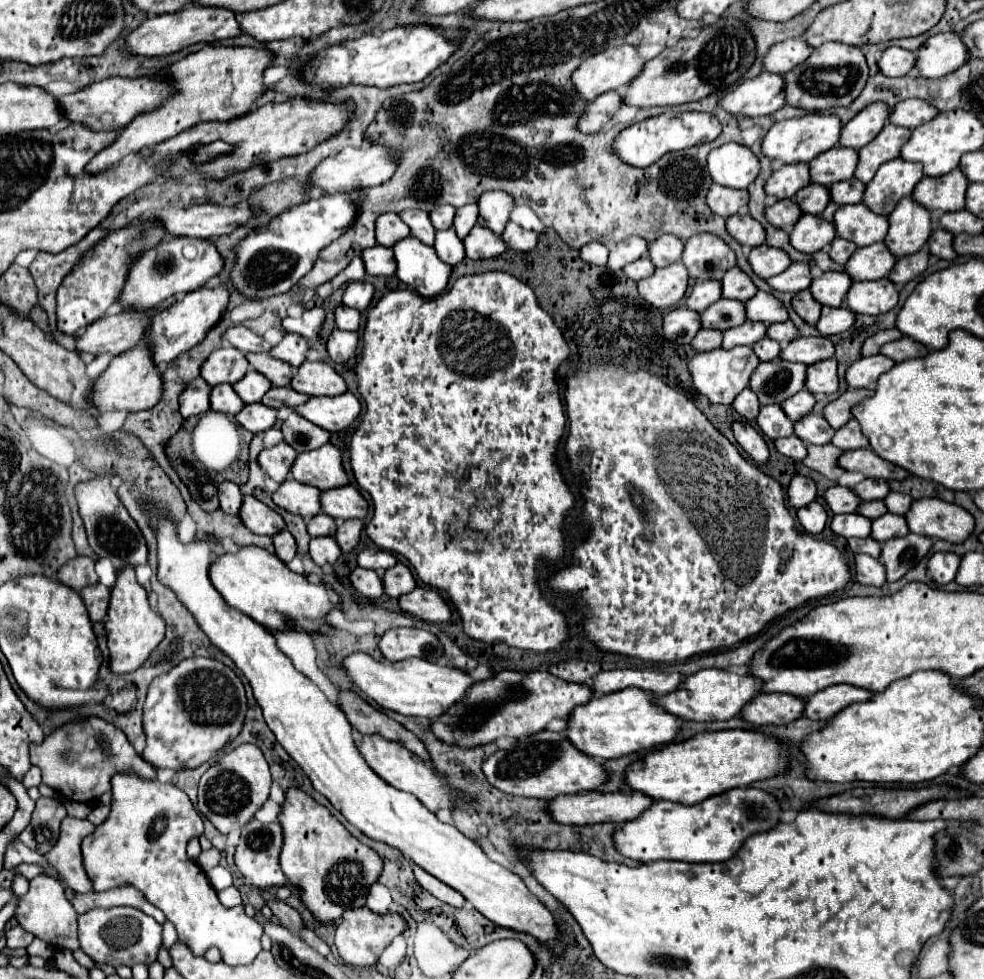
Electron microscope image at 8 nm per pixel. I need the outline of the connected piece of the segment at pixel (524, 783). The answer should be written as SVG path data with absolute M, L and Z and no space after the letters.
M539 731L531 737L519 739L511 749L495 751L483 761L481 771L485 773L487 781L503 793L545 801L557 795L591 791L607 781L607 773L601 761L593 761L587 755L581 755L581 751L577 751L569 741L565 741L563 733L551 731Z

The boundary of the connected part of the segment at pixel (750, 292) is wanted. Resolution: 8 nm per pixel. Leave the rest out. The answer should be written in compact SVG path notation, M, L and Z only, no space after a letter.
M739 267L729 269L725 273L725 277L721 279L721 285L723 285L723 297L725 299L749 301L757 293L757 287L753 285L753 281Z

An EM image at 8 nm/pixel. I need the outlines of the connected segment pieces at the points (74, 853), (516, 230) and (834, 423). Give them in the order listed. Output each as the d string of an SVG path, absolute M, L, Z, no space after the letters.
M65 817L57 845L49 853L45 853L45 859L57 869L59 877L73 891L91 891L91 883L81 863L81 841L83 837L91 835L93 829L95 825L87 819Z
M507 223L501 239L513 251L533 251L535 245L537 245L537 233L535 231L525 231L515 223Z
M849 389L843 395L839 395L835 401L825 405L823 417L827 419L827 423L833 429L839 429L839 427L843 427L843 423L847 423L851 419L851 407L859 401L863 401L863 393L859 389Z

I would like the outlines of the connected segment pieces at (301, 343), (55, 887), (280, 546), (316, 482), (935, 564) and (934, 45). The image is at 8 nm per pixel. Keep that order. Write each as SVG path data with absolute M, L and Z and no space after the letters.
M287 333L283 337L283 341L269 351L269 355L289 363L291 367L299 367L305 361L305 353L307 351L309 351L309 345L307 345L305 339L301 339L301 335Z
M39 875L29 881L29 891L19 899L13 917L25 931L33 933L37 939L45 941L47 945L51 945L55 949L59 947L59 949L75 951L79 947L79 943L77 943L77 913L71 907L71 903L65 899L61 883L49 875Z
M279 531L275 537L273 537L273 545L275 545L275 555L283 561L283 563L289 563L295 553L297 553L297 545L295 545L295 539L293 535L289 535L289 531Z
M325 443L319 449L297 455L291 467L291 475L295 481L313 485L321 491L345 487L349 483L349 477L341 465L341 453L331 443Z
M933 553L927 561L927 573L937 585L947 585L955 579L959 557L955 553Z
M939 33L929 37L917 53L915 71L925 79L939 79L957 71L967 61L967 47L957 33Z

